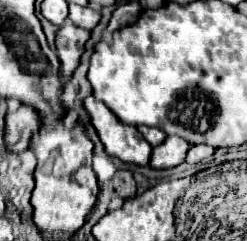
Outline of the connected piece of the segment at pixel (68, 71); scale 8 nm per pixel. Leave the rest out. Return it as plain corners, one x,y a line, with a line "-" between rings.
64,24
58,34
56,34
56,48
62,60
62,72
64,72
64,80
68,80
72,76
72,72
78,66
78,60
84,52
84,44
88,42
90,32
84,28
78,28
74,24

